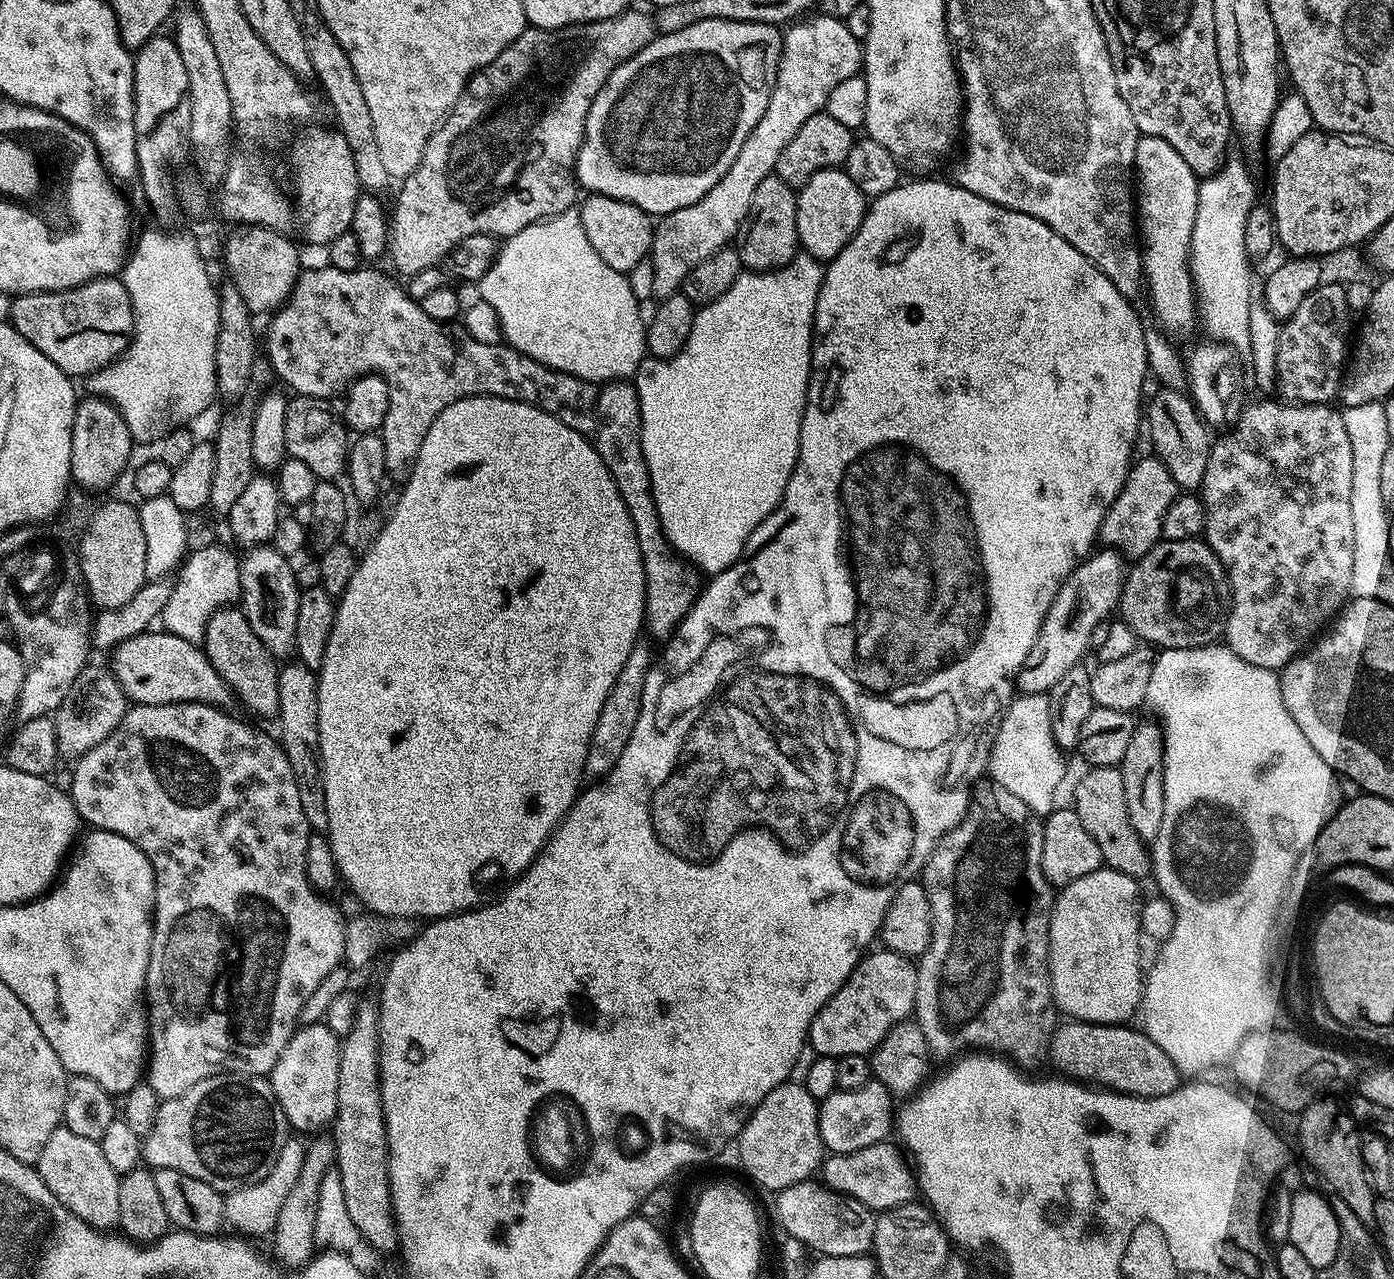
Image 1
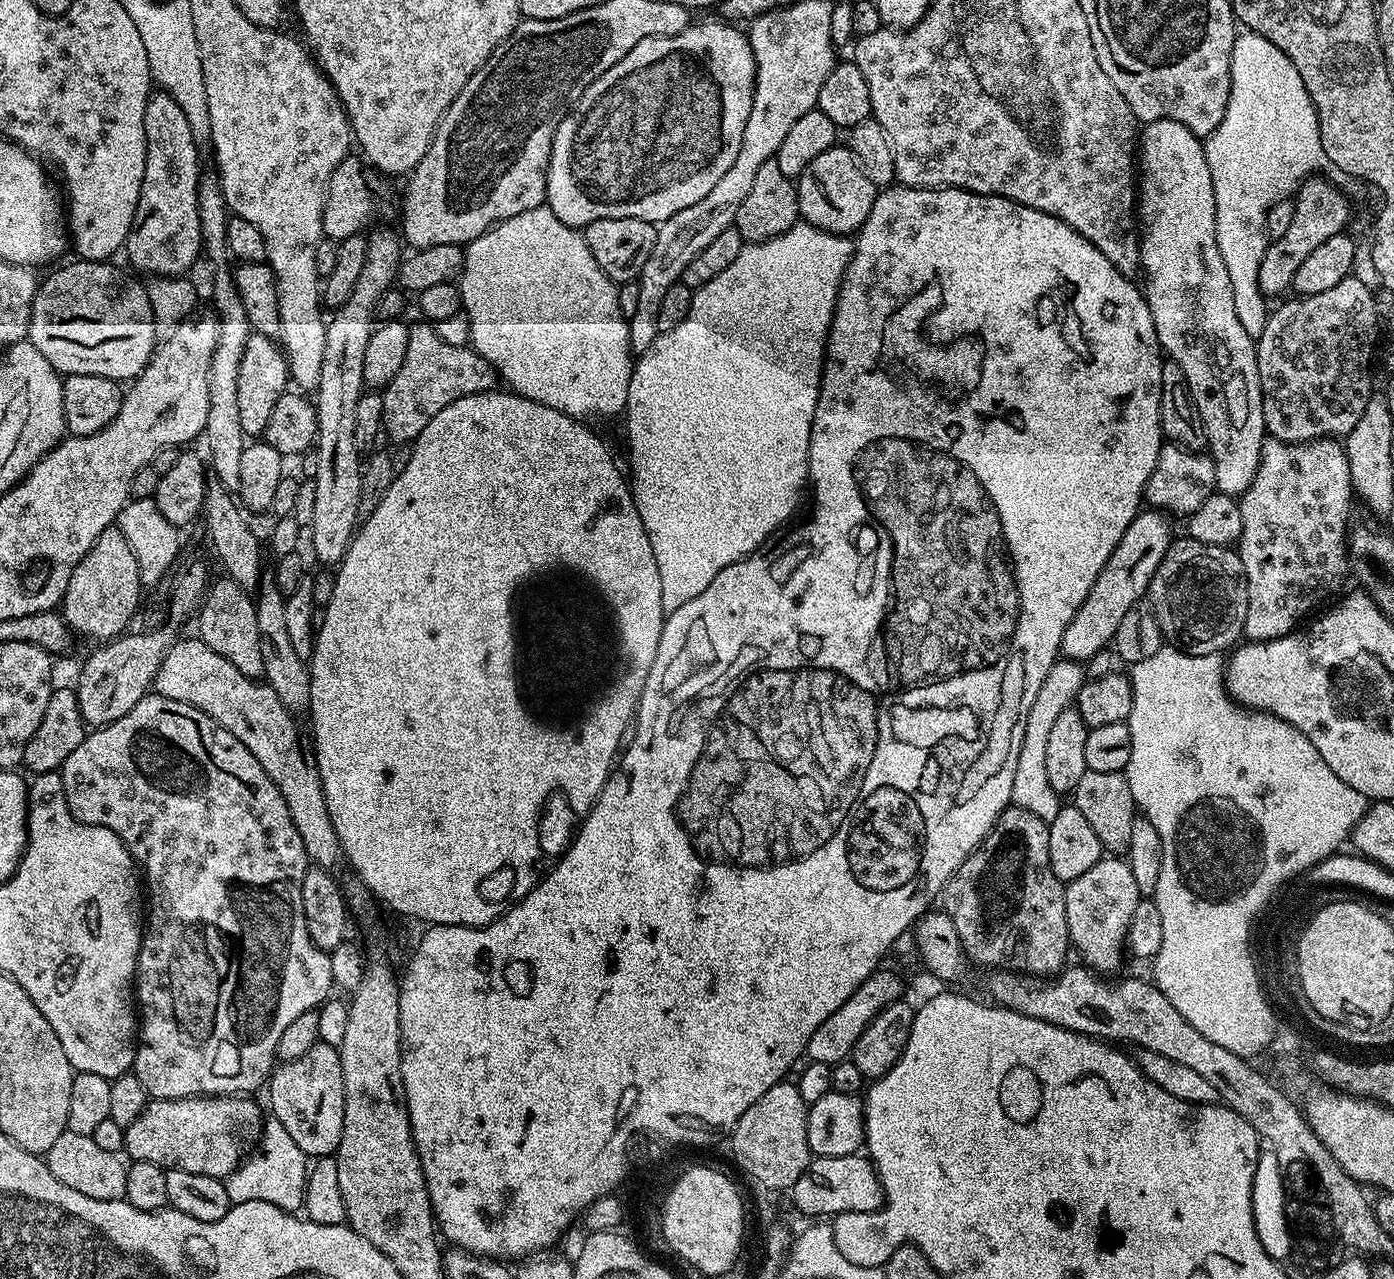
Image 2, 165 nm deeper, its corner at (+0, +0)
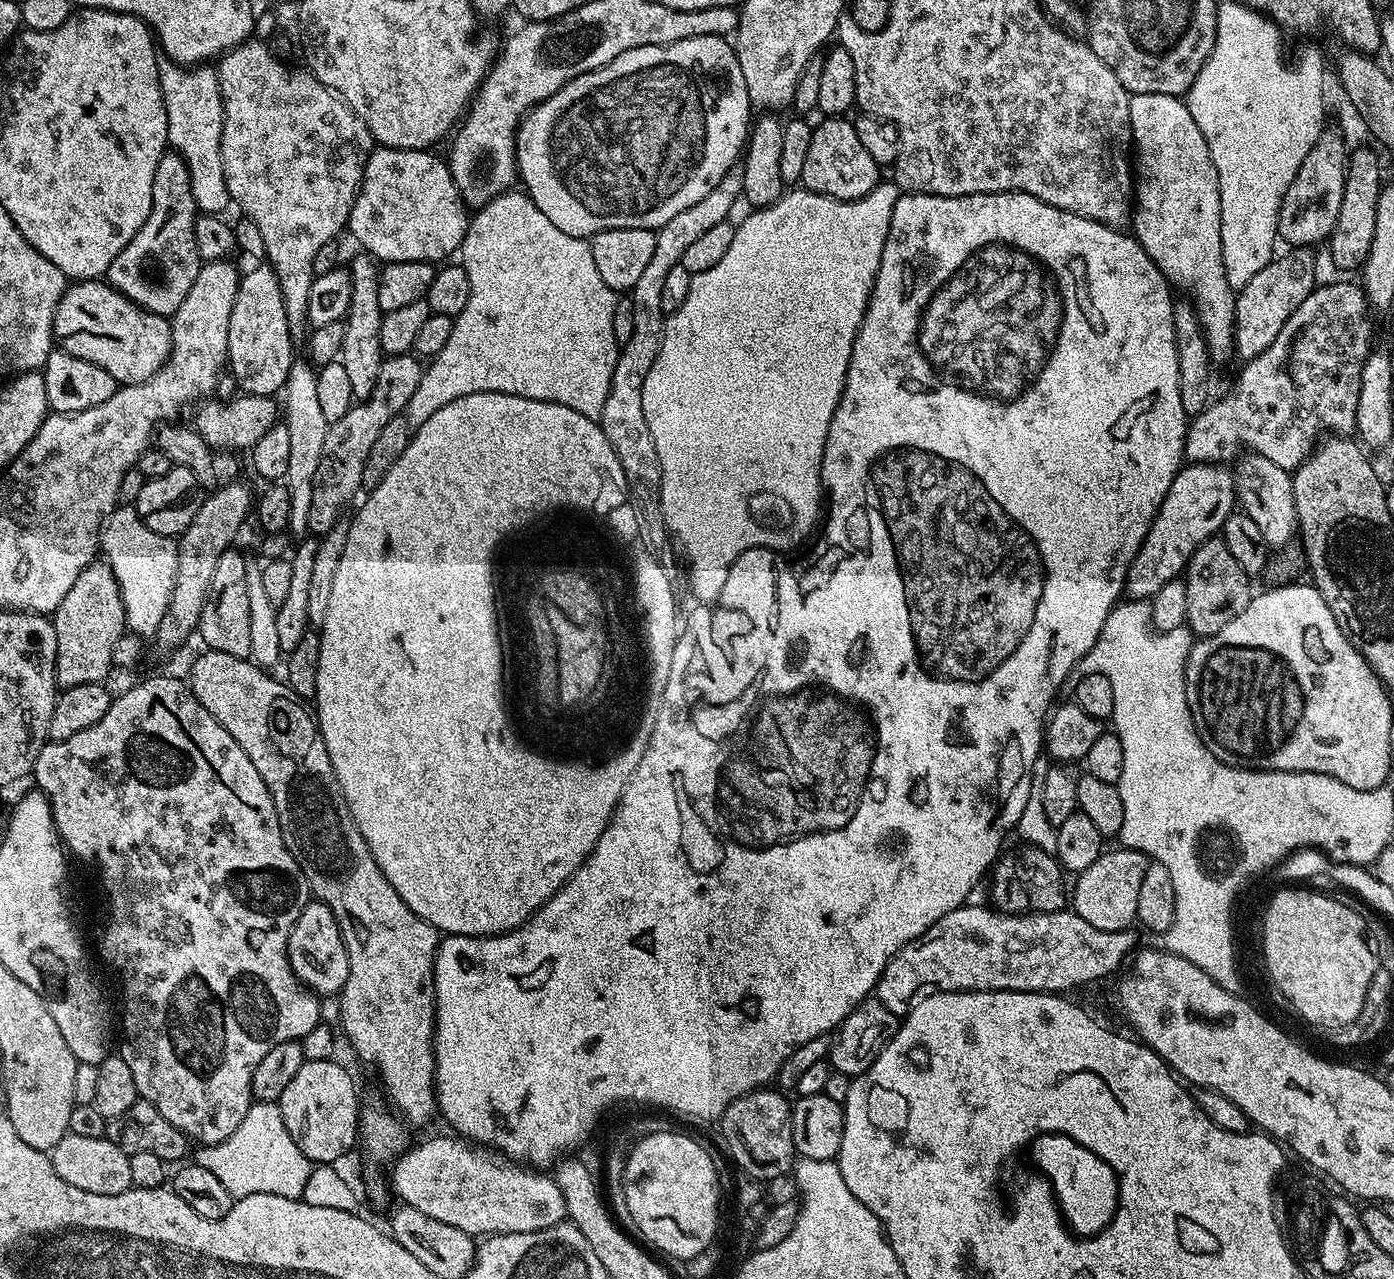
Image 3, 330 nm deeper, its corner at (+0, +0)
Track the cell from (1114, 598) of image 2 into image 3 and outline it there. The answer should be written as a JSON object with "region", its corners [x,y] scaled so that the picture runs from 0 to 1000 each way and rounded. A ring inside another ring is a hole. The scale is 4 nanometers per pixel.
{"region":[[[856,363],[847,365],[842,374],[836,389],[832,393],[829,404],[826,406],[825,414],[816,430],[816,433],[811,439],[809,451],[806,453],[808,465],[813,469],[826,470],[826,467],[836,458],[836,455],[844,453],[854,439],[857,430],[867,422],[870,421],[877,414],[879,405],[883,403],[887,396],[887,374],[883,365],[874,363]]]}

